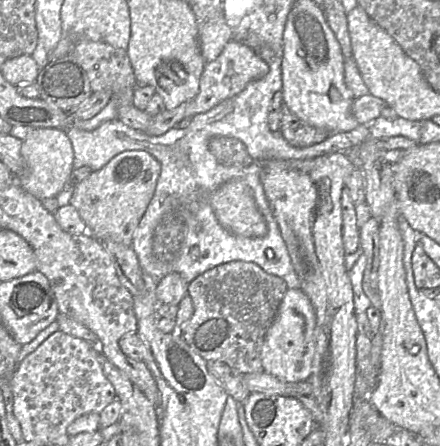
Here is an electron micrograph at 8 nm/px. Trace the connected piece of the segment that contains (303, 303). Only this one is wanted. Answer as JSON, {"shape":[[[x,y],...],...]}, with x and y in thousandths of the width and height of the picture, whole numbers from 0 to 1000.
{"shape":[[[657,646],[595,774],[598,832],[655,859],[695,854],[709,825],[716,729],[716,697],[698,661],[682,646]]]}

